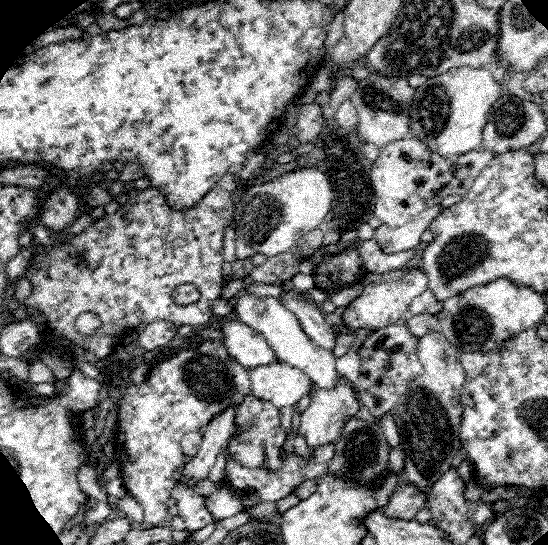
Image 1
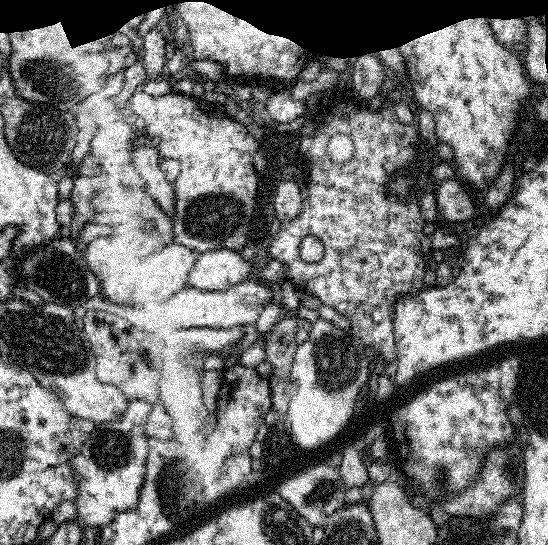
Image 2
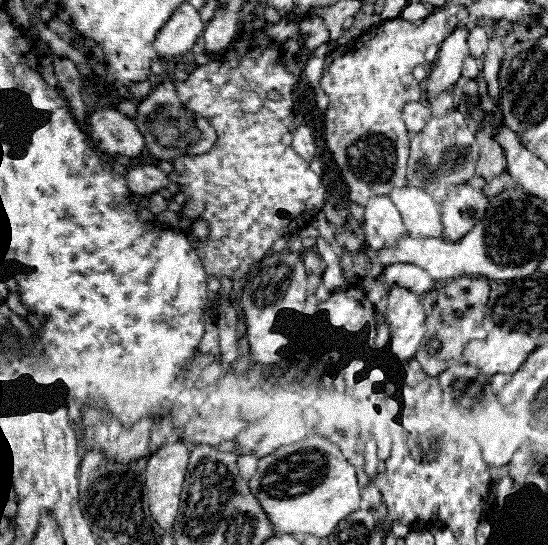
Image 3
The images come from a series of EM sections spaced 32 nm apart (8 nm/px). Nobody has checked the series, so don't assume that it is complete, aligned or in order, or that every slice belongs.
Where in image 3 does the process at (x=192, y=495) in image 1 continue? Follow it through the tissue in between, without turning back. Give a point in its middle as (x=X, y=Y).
(x=470, y=66)

